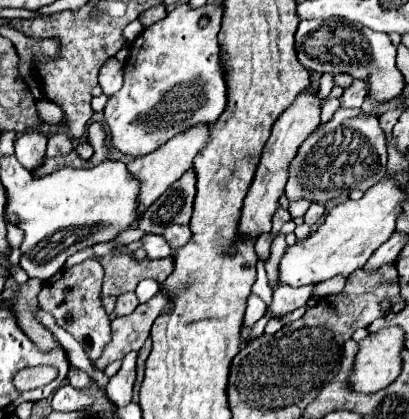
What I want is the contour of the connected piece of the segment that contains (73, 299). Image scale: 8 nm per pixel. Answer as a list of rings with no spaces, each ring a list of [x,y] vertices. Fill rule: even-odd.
[[[96,258],[84,260],[82,264],[62,268],[52,278],[48,278],[38,294],[38,304],[46,312],[50,312],[58,326],[62,326],[66,332],[70,332],[86,350],[90,360],[96,360],[100,356],[104,344],[110,340],[110,318],[102,306],[100,288],[102,288],[104,270]]]

